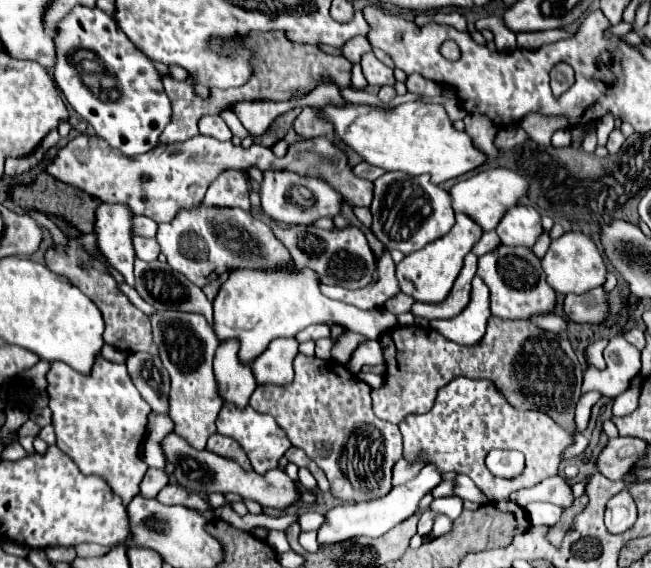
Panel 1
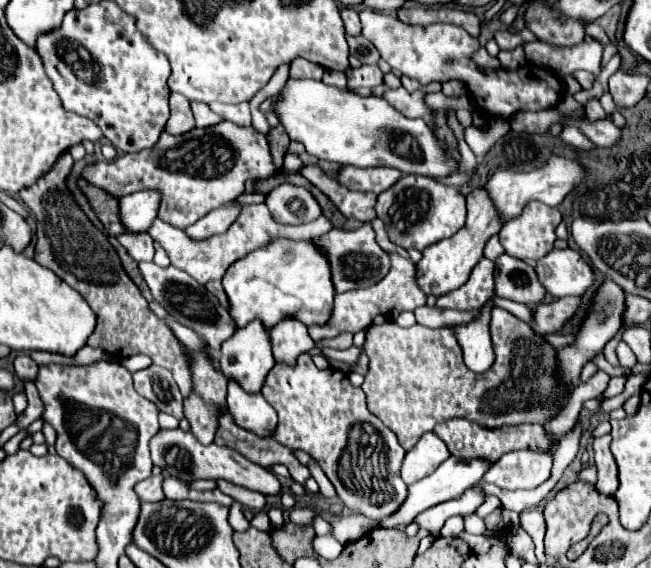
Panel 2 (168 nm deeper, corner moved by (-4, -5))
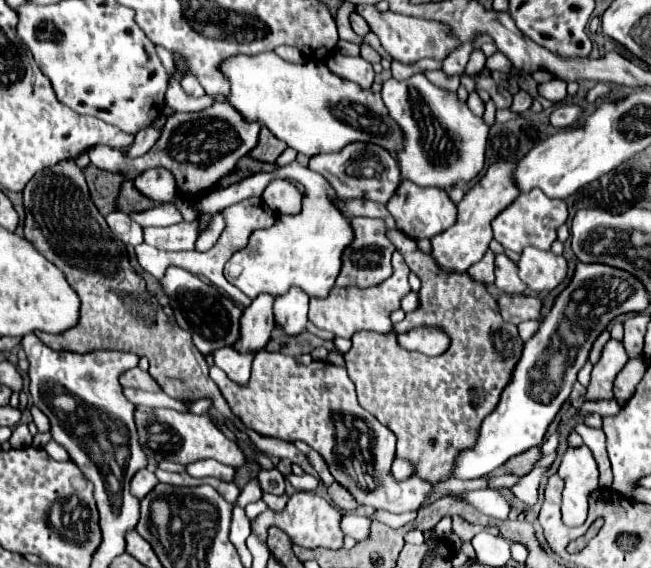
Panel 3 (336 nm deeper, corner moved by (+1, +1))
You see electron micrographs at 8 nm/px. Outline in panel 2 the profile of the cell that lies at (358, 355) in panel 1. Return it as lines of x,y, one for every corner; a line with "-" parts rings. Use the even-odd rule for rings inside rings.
350,346
348,350
336,350
322,347
321,351
326,357
335,361
346,362
346,364
350,364
350,366
354,366
356,360
358,360
360,354
362,354
362,348
360,348
360,346

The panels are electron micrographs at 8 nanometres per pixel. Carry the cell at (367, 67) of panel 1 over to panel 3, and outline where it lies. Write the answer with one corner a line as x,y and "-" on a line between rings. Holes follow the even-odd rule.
333,54
333,56
329,56
327,66
337,76
351,80
365,90
369,90
373,84
373,76
375,76
373,66
367,60
363,60
361,56
353,58
353,56
343,56
343,54

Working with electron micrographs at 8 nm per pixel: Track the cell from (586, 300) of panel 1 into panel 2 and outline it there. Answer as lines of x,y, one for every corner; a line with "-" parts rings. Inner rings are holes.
560,298
548,304
540,304
534,310
532,328
542,334
556,334
564,328
564,324
576,314
580,308
582,298

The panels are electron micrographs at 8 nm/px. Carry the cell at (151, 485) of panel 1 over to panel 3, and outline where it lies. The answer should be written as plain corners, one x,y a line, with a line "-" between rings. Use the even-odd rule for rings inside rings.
143,468
131,480
131,494
137,500
141,500
141,498
145,498
145,494
149,494
149,490
153,490
155,484
157,484
157,476
153,472
149,472
149,470

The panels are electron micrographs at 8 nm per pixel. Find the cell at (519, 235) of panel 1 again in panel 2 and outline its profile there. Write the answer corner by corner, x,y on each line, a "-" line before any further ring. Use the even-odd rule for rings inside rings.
526,204
524,212
504,224
498,232
506,254
522,260
544,258
556,240
554,228
562,222
562,214
546,204

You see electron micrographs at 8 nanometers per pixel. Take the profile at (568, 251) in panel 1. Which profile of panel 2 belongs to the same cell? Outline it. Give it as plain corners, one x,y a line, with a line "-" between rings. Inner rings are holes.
554,248
550,254
538,260
536,272
546,292
554,298
582,296
596,280
594,268
578,250
572,248

